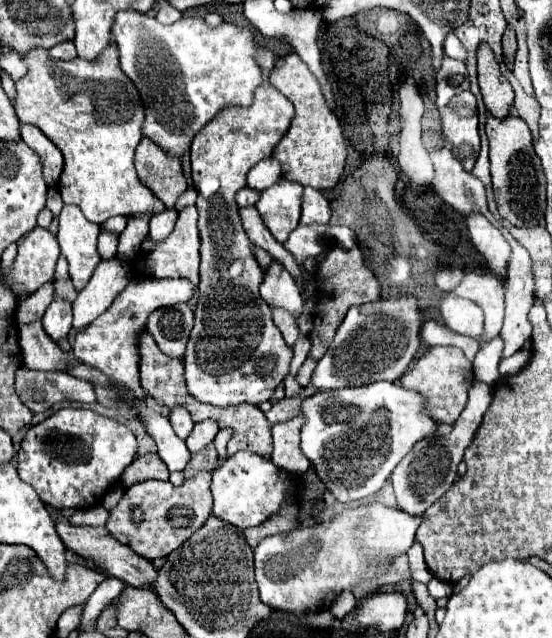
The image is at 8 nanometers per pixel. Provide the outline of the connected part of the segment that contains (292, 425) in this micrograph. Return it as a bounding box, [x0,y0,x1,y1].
[271,416,307,474]

